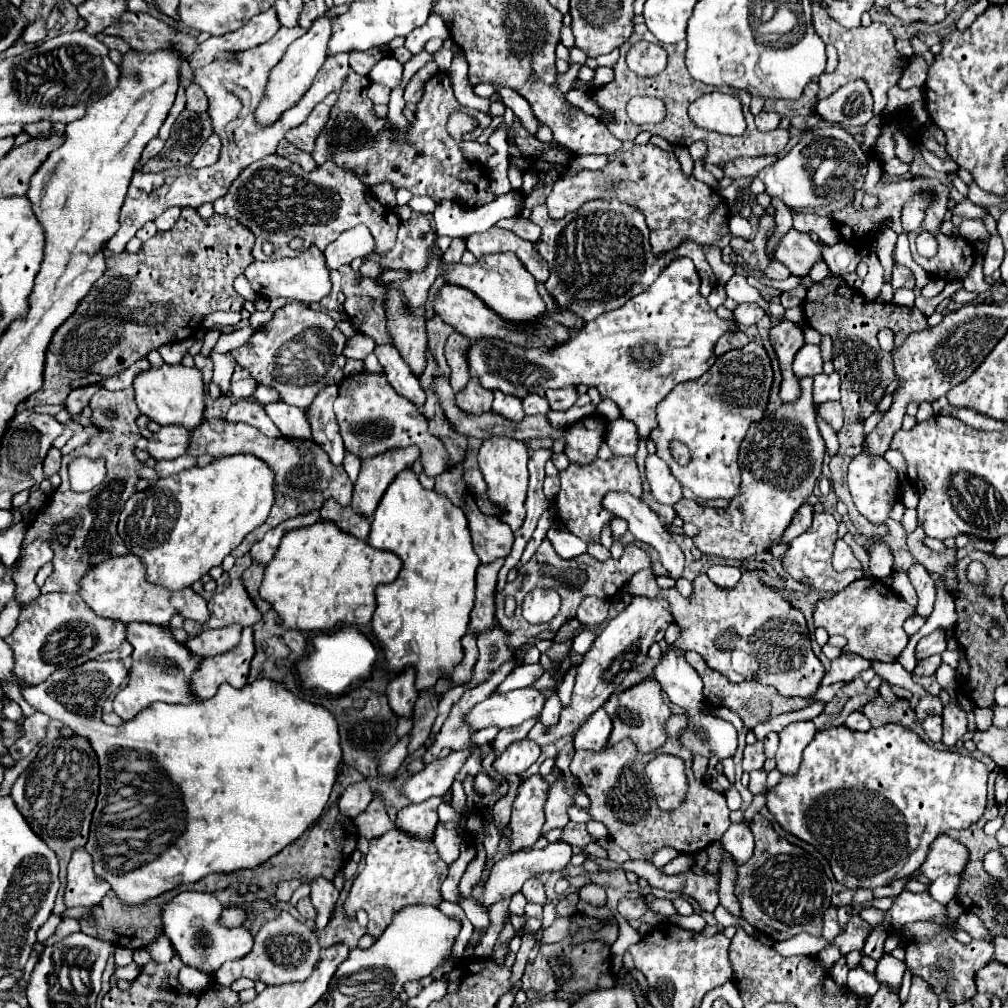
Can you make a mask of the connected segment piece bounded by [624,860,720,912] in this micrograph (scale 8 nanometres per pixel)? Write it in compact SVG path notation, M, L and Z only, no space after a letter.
M628 860L624 864L624 870L634 872L640 878L646 878L652 888L660 888L666 892L682 892L694 898L706 912L714 912L714 908L718 906L718 884L720 884L718 874L706 872L702 876L696 876L688 870L676 876L664 876L656 870L652 862L640 862L640 860Z

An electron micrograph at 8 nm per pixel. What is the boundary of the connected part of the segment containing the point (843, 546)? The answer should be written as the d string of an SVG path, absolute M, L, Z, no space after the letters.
M838 540L836 542L836 548L834 548L834 568L836 570L848 570L848 568L860 568L860 560L854 558L852 554L852 548L844 542L844 540Z

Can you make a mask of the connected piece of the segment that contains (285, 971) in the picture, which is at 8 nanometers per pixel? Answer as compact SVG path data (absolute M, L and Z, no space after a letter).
M282 912L276 920L270 920L260 928L260 932L254 938L252 952L240 960L223 964L214 974L214 980L222 986L230 986L238 978L250 978L254 982L260 980L266 986L304 982L318 962L320 962L320 944L316 932L308 928L304 922L292 918L288 912Z

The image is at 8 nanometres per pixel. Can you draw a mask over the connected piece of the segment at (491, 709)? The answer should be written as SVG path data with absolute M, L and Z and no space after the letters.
M520 688L510 692L496 692L484 702L478 702L464 718L470 732L496 726L498 730L518 726L524 720L538 716L544 698L534 688Z

